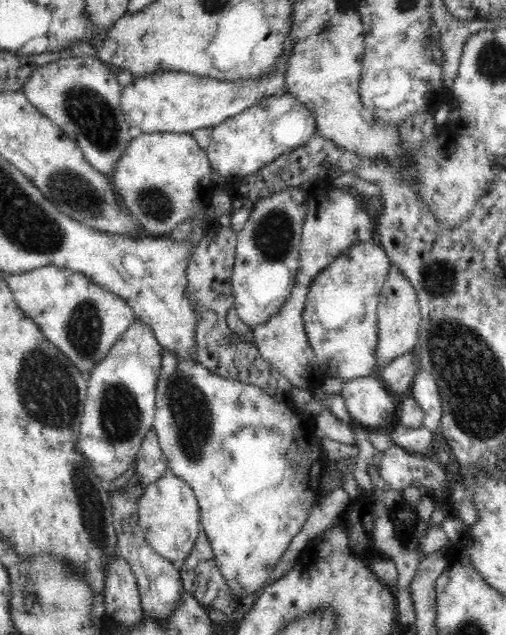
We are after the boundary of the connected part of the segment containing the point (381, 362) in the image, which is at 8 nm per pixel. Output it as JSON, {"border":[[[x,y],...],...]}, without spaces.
{"border":[[[391,265],[386,284],[381,288],[378,301],[378,337],[377,362],[378,370],[389,365],[393,359],[417,350],[418,334],[421,324],[421,313],[418,296],[409,279],[397,266]]]}

